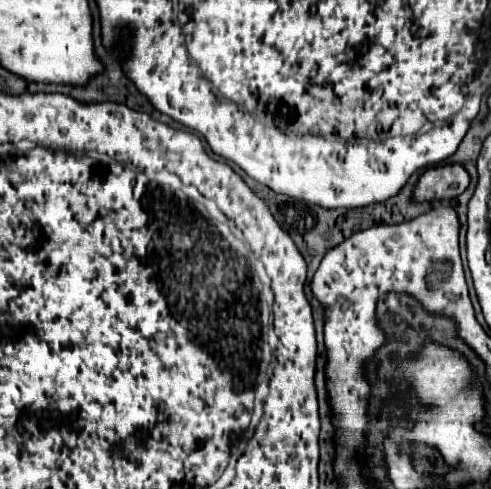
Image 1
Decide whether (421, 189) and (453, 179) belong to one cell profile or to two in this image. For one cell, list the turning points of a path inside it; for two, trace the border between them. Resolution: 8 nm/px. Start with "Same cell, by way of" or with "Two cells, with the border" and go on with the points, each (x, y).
Same cell, by way of (436, 179)

